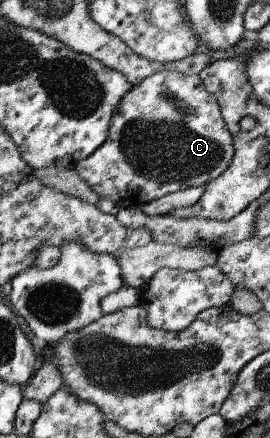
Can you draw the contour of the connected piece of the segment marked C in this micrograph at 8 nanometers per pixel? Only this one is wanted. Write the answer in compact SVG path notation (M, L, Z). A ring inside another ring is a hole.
M166 65L163 70L153 72L152 75L149 75L141 82L132 85L131 90L121 98L115 112L113 112L113 116L111 116L108 138L105 139L105 142L101 144L99 148L95 149L93 154L75 163L73 169L86 186L98 197L108 198L117 209L134 208L137 210L142 204L145 204L145 202L154 201L163 195L175 193L184 188L203 187L210 180L216 179L229 166L234 150L235 147L232 144L231 132L224 123L220 108L217 108L217 100L209 94L209 91L204 87L204 83L198 74L186 75L185 73L177 71L175 67Z

